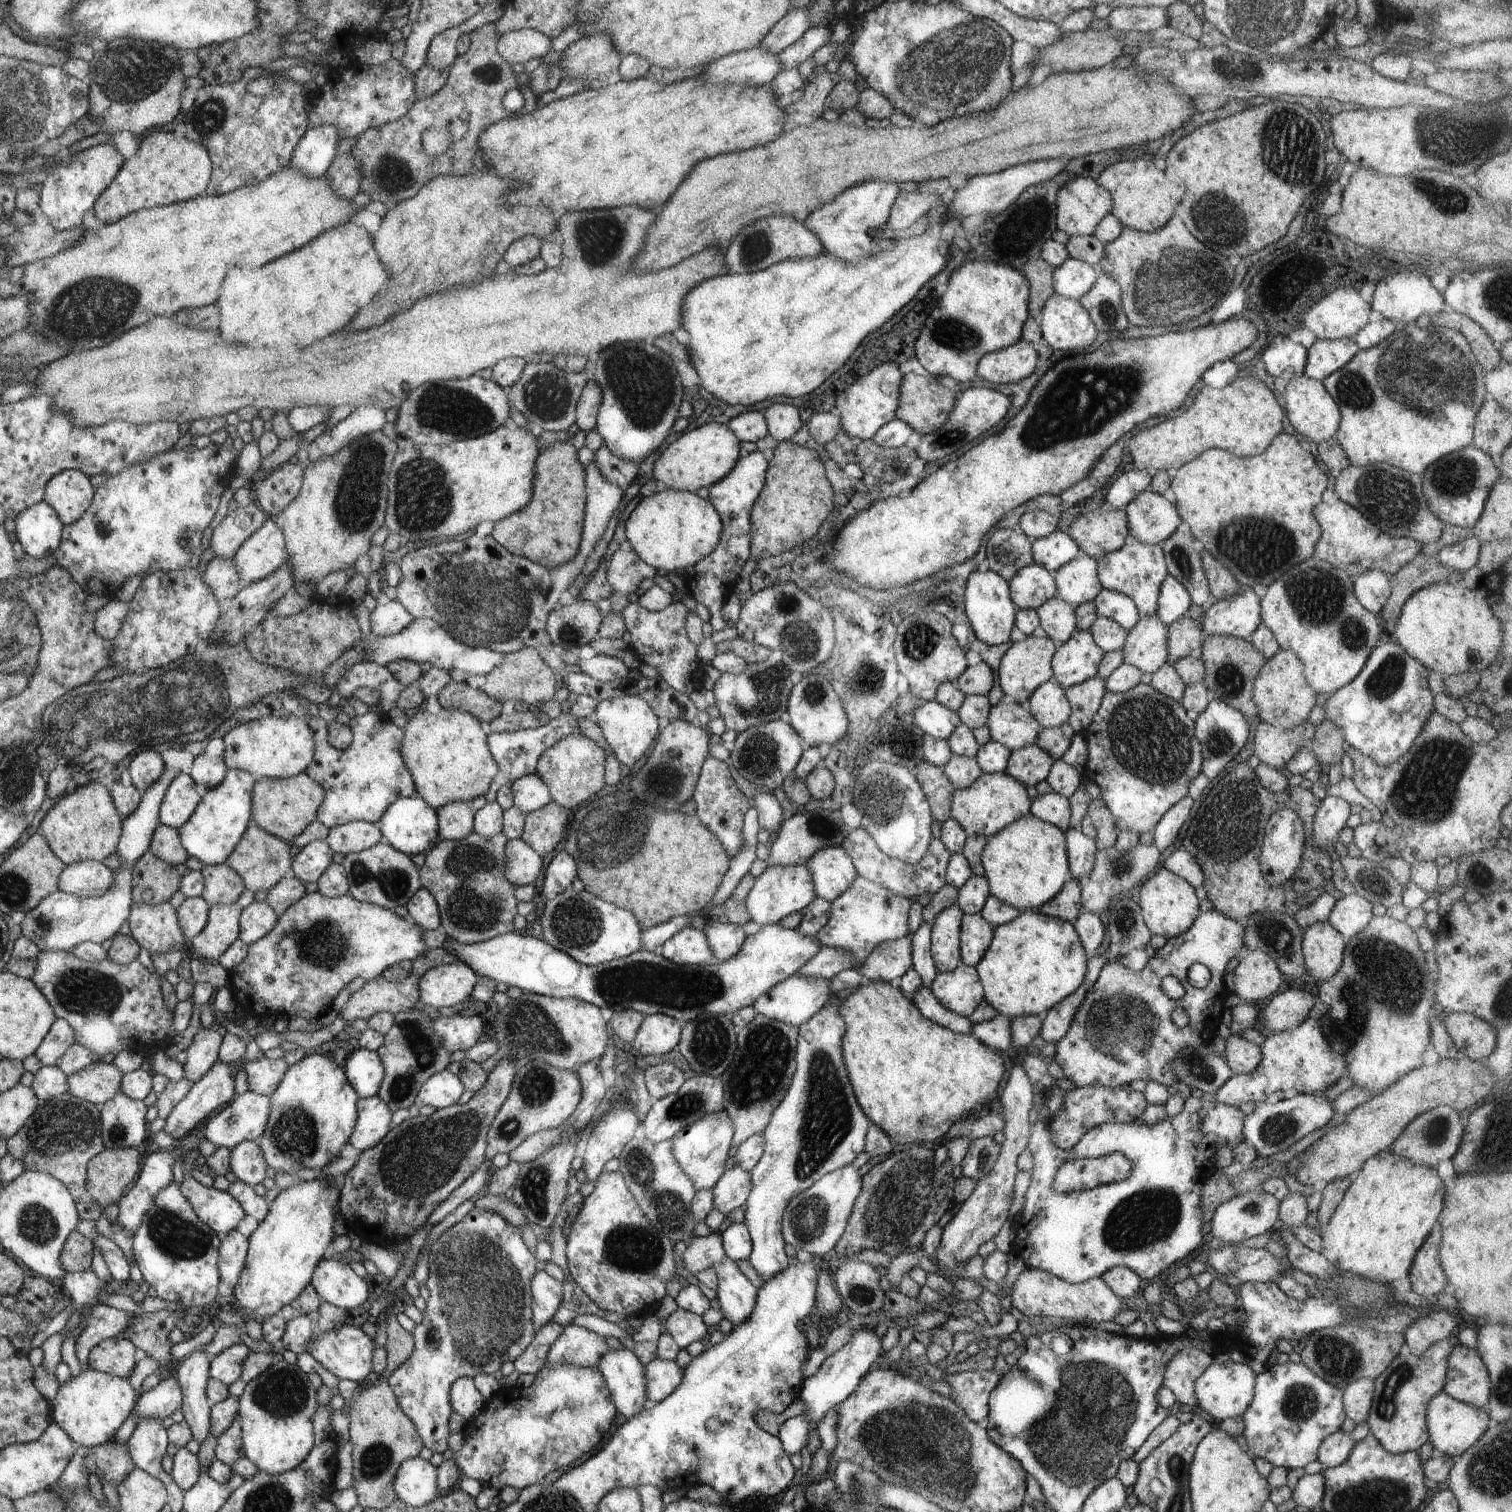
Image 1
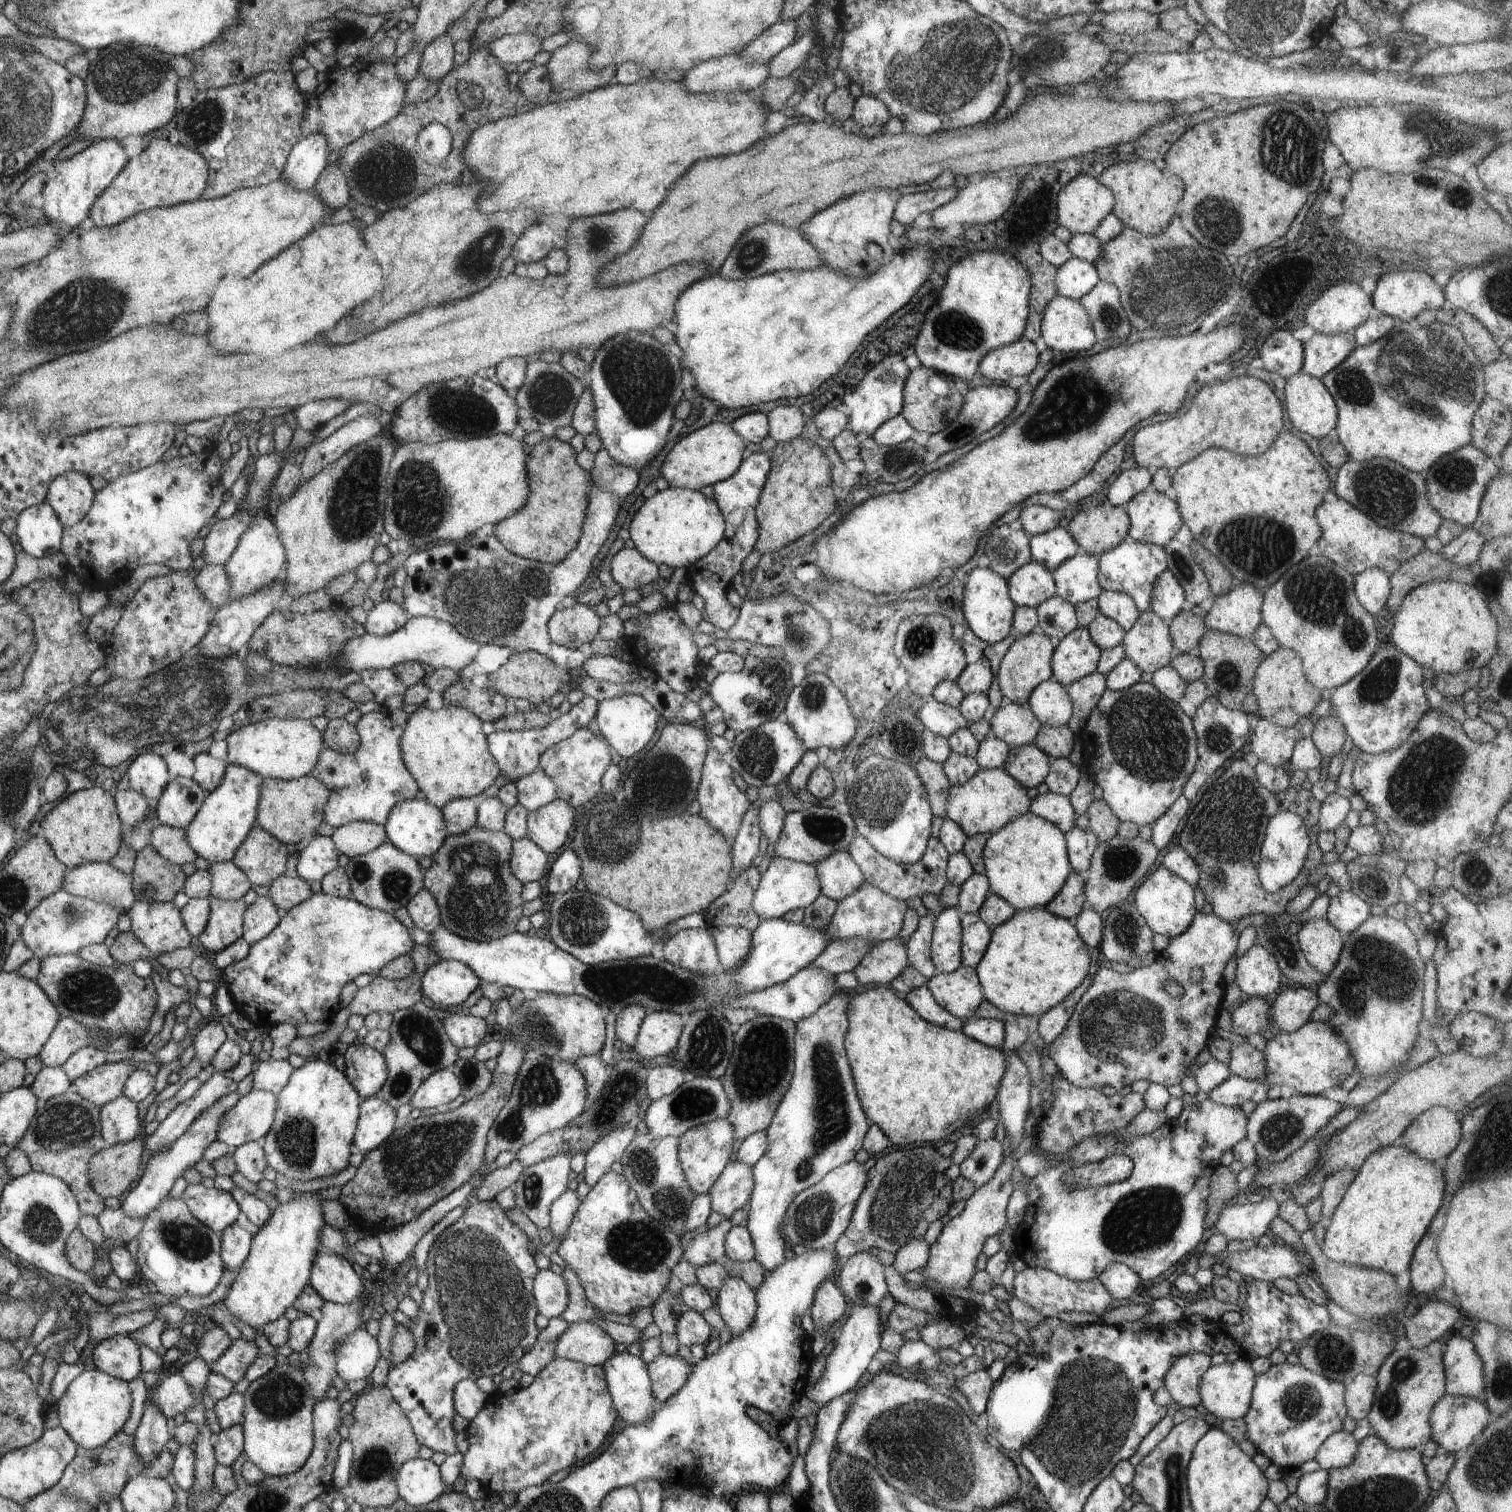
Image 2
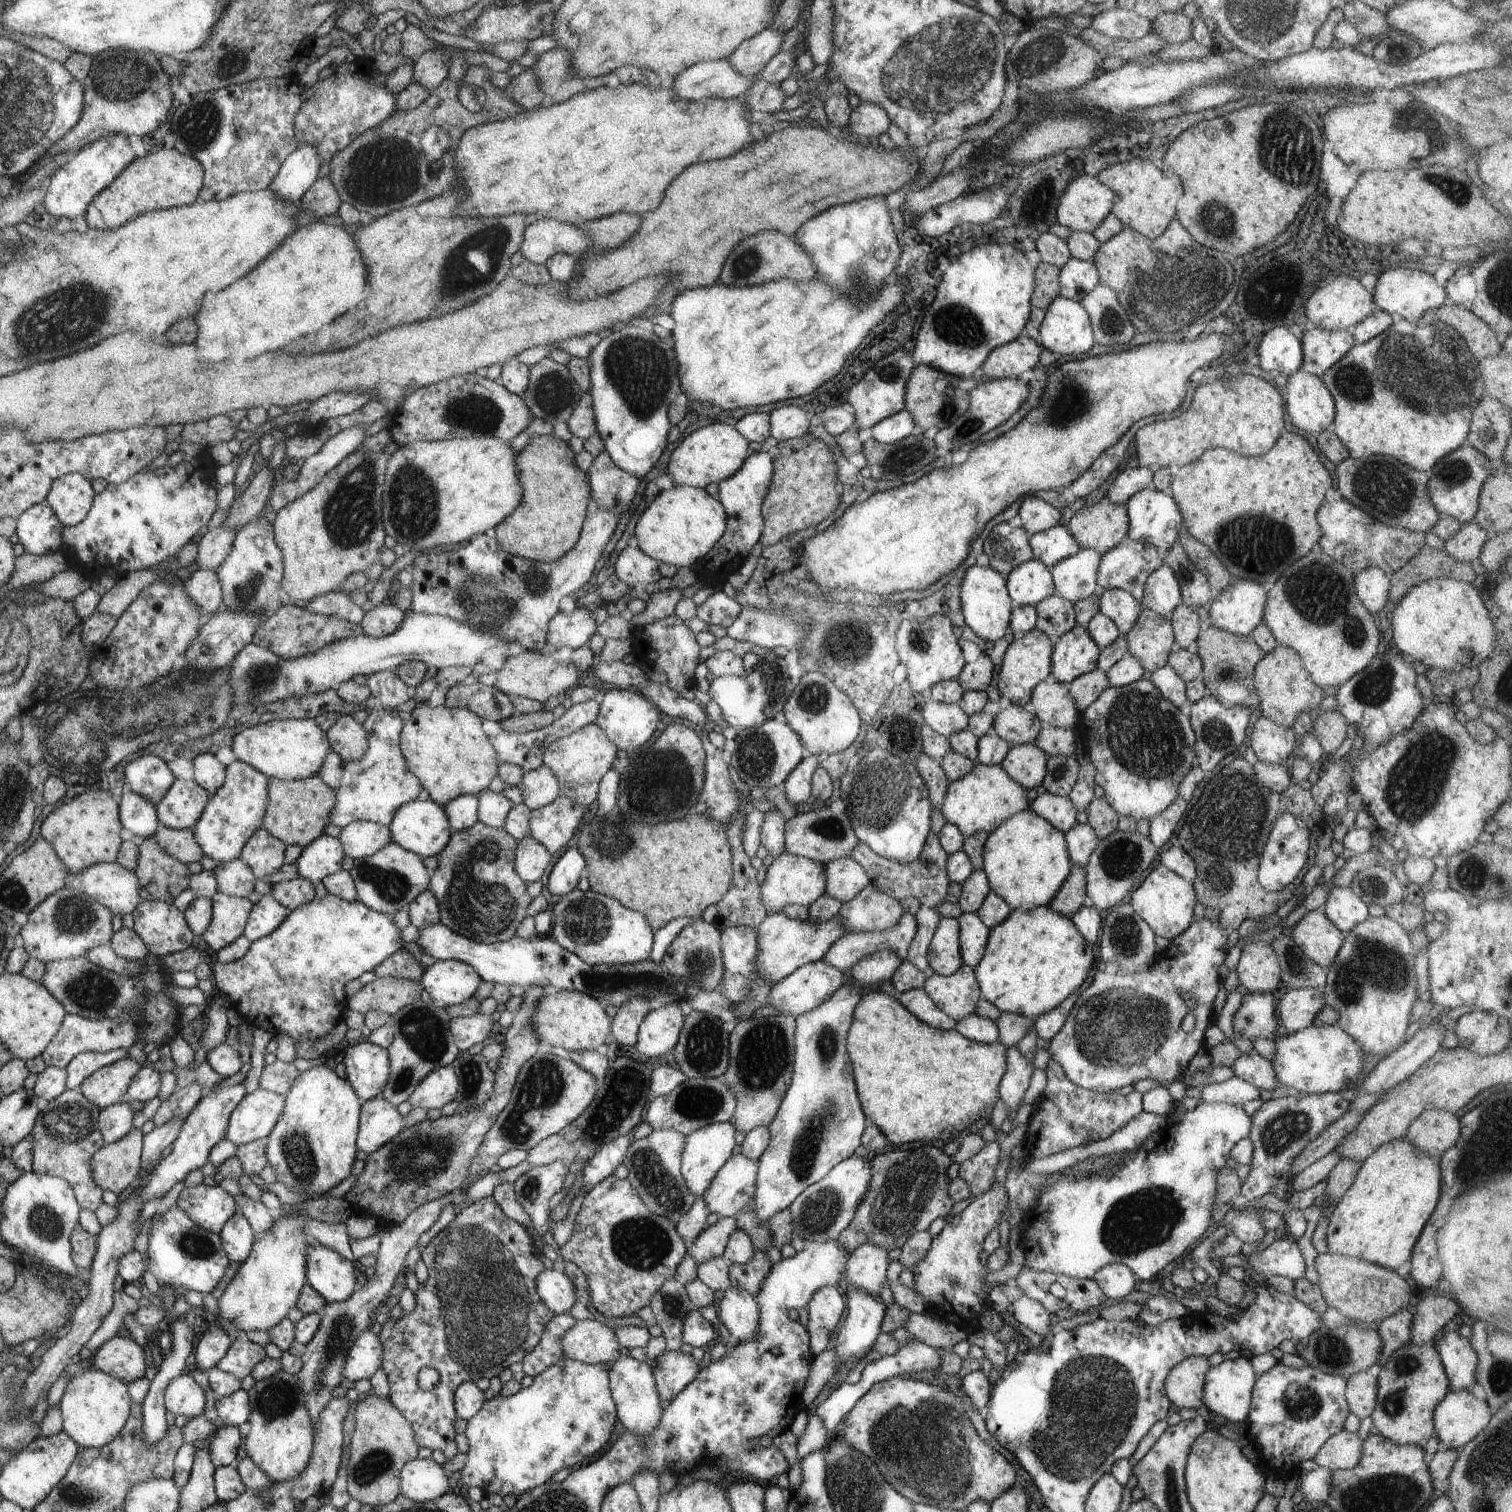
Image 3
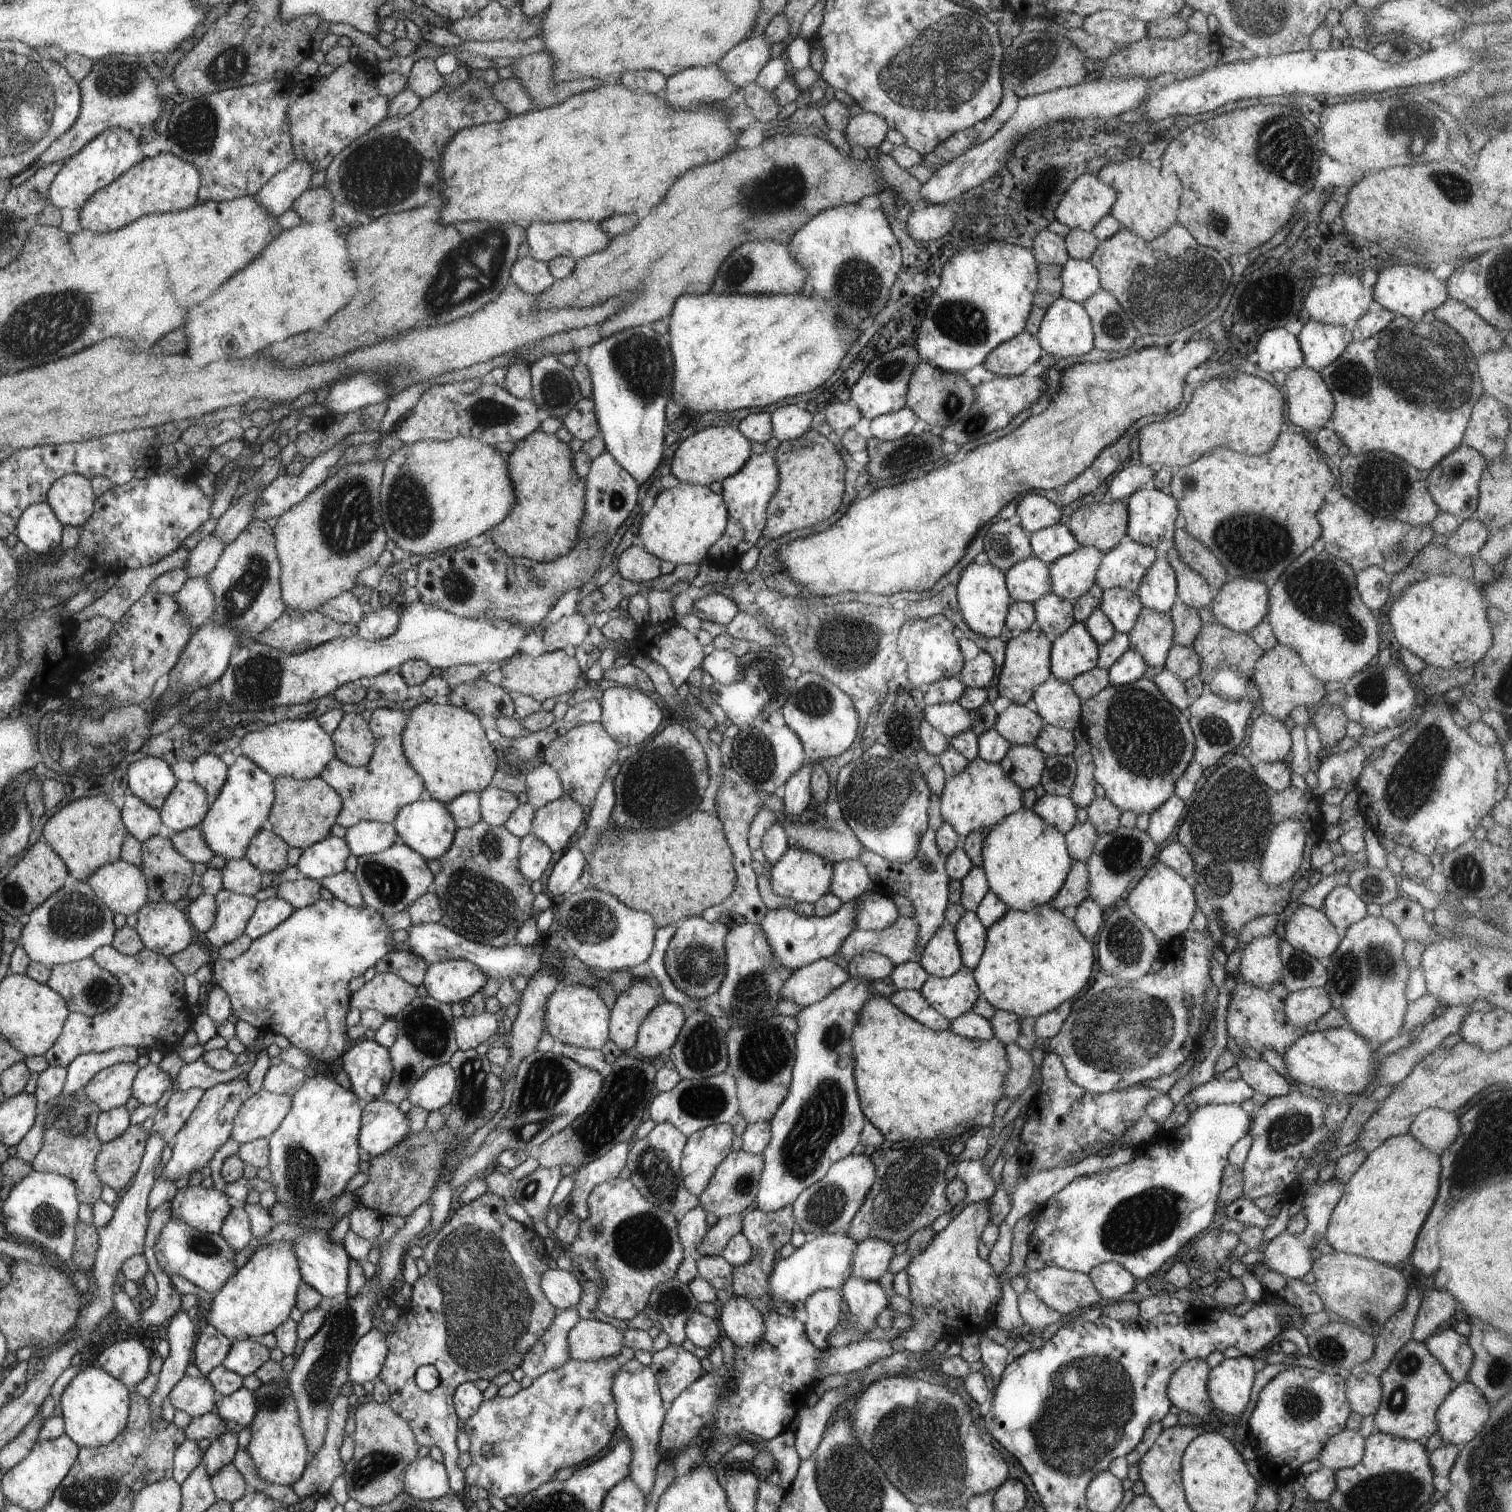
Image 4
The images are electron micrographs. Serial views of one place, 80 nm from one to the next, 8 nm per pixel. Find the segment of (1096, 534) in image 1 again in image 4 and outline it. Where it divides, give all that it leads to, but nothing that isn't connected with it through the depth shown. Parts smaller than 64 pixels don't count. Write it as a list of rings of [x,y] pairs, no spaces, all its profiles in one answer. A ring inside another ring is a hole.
[[[1117,500],[1104,504],[1104,502],[1090,503],[1089,505],[1079,505],[1070,516],[1068,528],[1074,538],[1082,547],[1094,547],[1104,554],[1118,546],[1118,543],[1127,534],[1128,509],[1124,500]]]

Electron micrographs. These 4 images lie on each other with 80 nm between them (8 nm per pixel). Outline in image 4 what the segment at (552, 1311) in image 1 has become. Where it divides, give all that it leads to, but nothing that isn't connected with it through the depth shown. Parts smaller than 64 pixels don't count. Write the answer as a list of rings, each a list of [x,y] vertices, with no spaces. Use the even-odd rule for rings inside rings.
[[[547,1270],[541,1276],[545,1295],[558,1311],[576,1307],[583,1295],[581,1280],[572,1271]]]

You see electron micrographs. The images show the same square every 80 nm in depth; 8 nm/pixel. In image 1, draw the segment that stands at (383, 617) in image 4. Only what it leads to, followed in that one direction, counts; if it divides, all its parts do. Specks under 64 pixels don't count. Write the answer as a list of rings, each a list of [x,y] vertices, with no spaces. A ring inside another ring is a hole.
[[[394,600],[384,605],[376,605],[370,613],[370,620],[371,632],[381,637],[387,637],[398,634],[414,618],[400,601]]]

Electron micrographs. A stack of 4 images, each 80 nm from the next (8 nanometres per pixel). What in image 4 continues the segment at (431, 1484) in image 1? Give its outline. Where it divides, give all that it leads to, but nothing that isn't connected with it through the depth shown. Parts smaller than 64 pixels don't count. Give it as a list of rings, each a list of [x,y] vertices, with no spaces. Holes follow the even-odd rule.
[[[430,1456],[417,1458],[405,1470],[404,1492],[423,1501],[436,1501],[451,1492],[445,1463]]]

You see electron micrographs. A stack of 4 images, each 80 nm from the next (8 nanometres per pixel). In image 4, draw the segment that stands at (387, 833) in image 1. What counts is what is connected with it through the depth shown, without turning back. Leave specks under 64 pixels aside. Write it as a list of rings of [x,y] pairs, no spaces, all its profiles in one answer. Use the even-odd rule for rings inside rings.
[[[434,798],[427,801],[414,801],[412,804],[406,805],[397,814],[393,823],[403,842],[430,860],[439,859],[443,854],[446,854],[450,845],[453,844],[453,838],[458,829],[449,807]]]

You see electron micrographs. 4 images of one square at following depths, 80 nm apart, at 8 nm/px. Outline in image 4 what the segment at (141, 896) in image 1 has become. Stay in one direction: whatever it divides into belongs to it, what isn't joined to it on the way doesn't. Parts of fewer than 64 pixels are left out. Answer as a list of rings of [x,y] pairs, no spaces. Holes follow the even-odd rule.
[[[165,835],[150,837],[148,841],[142,843],[142,848],[143,861],[140,867],[144,871],[145,877],[149,879],[149,901],[178,904],[180,898],[184,900],[184,896],[192,884],[192,874],[194,874],[194,866],[190,864],[189,859]]]

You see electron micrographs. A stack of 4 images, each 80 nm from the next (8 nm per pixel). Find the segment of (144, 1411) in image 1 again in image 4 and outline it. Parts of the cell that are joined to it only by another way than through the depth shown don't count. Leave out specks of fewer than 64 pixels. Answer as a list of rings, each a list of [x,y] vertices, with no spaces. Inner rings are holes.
[[[185,1376],[169,1395],[175,1410],[184,1410],[193,1418],[212,1413],[219,1398],[208,1377]]]

